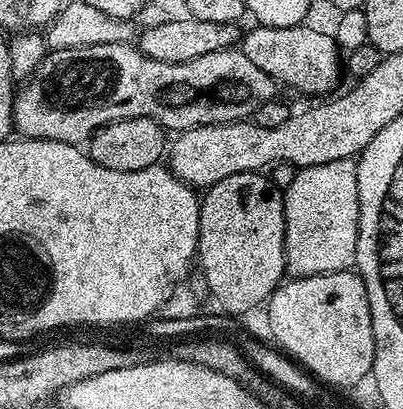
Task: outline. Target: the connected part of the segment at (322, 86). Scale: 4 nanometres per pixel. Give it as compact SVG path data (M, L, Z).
M309 23L282 29L257 25L242 36L239 48L251 63L255 63L255 67L259 67L259 71L273 78L278 86L290 85L301 93L325 93L335 88L337 80L343 76L343 57L334 34L312 29Z

